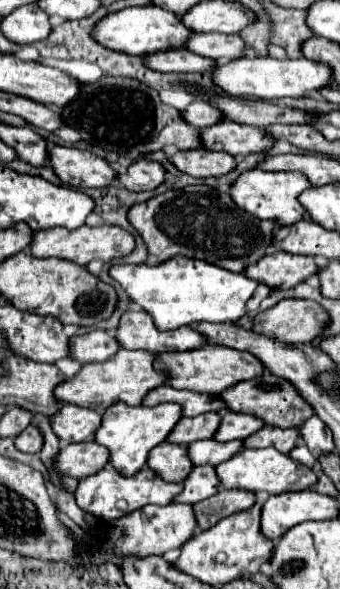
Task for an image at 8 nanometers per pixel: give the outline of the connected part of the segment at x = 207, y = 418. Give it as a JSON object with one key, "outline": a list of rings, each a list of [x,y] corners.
{"outline":[[[207,412],[195,418],[187,418],[183,416],[179,420],[179,426],[175,426],[175,430],[171,432],[171,442],[175,444],[191,444],[195,440],[205,440],[205,438],[213,438],[213,434],[217,432],[221,424],[221,416],[217,412]]]}

